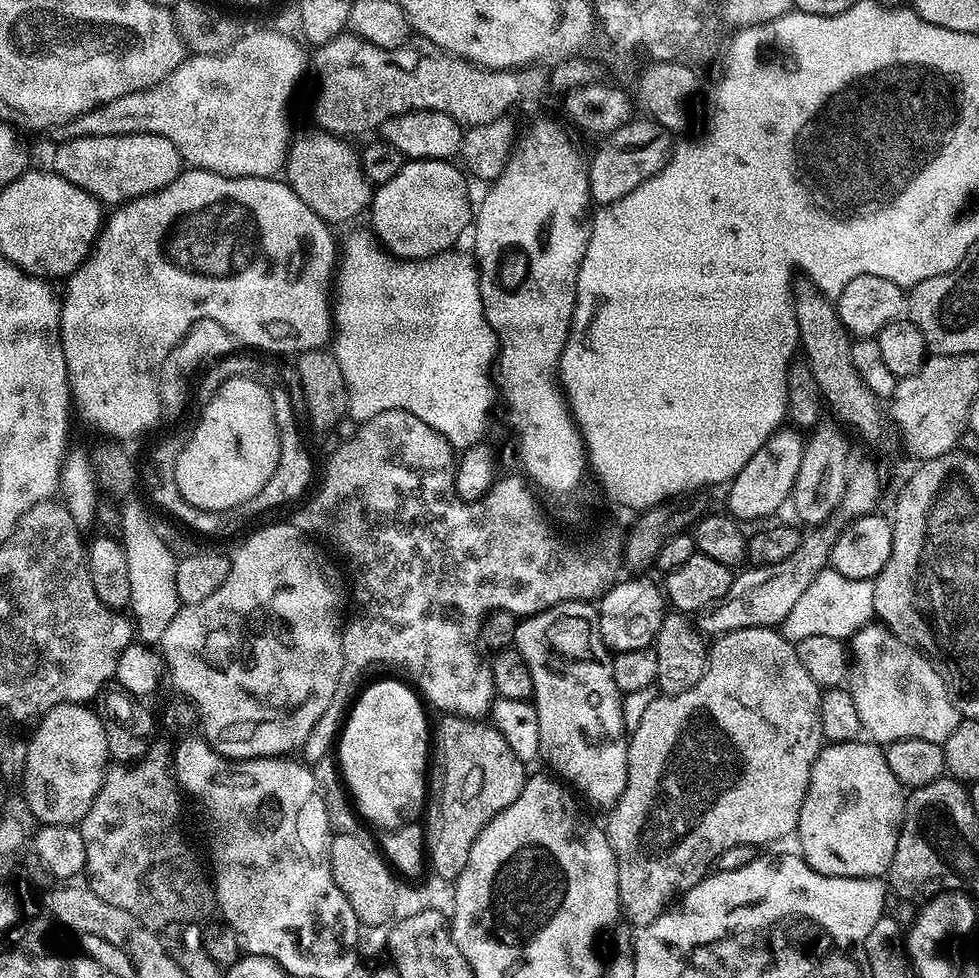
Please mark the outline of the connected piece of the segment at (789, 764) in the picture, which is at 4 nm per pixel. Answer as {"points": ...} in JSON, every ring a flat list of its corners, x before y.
{"points":[[743,628,734,630,711,641,708,648,708,669,686,690,677,696,661,695,650,702,646,714,642,714,642,722,631,729,628,741,628,777,626,790,611,805,606,823,608,841,614,852,618,868,618,890,620,891,620,906,623,915,633,925,643,926,654,922,673,903,674,898,691,890,705,876,722,850,730,850,730,846,743,844,772,844,783,836,792,836,796,831,796,823,802,810,802,802,806,798,806,790,810,782,810,770,816,761,822,745,825,743,820,725,820,698,822,688,814,678,806,672,805,666,799,660,799,654,793,641,778,634,776,628]]}

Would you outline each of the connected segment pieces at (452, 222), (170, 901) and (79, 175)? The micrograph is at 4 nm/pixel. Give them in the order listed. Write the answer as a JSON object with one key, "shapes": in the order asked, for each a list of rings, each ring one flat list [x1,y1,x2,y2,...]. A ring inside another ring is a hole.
{"shapes":[[[408,160,402,170,398,170,398,174,390,178,390,182,375,189,370,205,373,228,371,231,375,239,391,255,402,260,424,260,428,256,438,255,439,252,449,251,458,234,462,234,462,230,474,220,474,207,468,200,468,180,465,173,461,172,448,160]],[[149,747,148,751,133,766,112,766,104,773,104,781,90,806,88,813,80,819,78,825,82,834,82,842,86,846,86,862,84,863,84,872,88,880,87,887,91,888,102,902,110,902,110,906,118,906,118,910,126,910,136,921,145,928,153,930,167,929,173,924,187,924,189,922,203,921,203,916,214,908,214,889,210,883,209,877,200,869,200,864,196,861,196,856,187,848,186,845,180,844,180,828,176,823,180,820,180,796,178,785,174,779,173,769,170,767,169,749]],[[134,134,133,136,111,136,110,138,74,138,55,145,51,171,66,178,82,191,96,197,101,205,119,206,139,196,149,196,162,190,182,171,180,151,161,136]]]}

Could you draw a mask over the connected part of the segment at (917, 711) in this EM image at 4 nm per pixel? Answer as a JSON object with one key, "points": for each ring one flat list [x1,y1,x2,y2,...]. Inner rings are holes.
{"points":[[873,622,853,634,850,638,850,652,855,663,856,660,860,663,860,685,851,689,852,697,858,706,861,729,867,735,869,732,872,735,869,737,875,743,887,746,893,744,895,740,922,738,926,742,943,745,944,740,950,738,950,734,954,734,962,719,960,710,944,682,944,677,940,675,939,668,920,649,899,640,883,624]]}

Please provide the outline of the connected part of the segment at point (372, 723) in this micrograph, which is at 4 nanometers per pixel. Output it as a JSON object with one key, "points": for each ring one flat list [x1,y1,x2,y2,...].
{"points":[[380,680,377,684,370,684,355,697,342,725,338,736,338,767,359,815,368,824,377,824,377,829,392,829,415,821,416,815,419,812,421,815,425,807,426,773,430,768,430,732,428,736,425,705,407,683,404,685,396,680]]}

